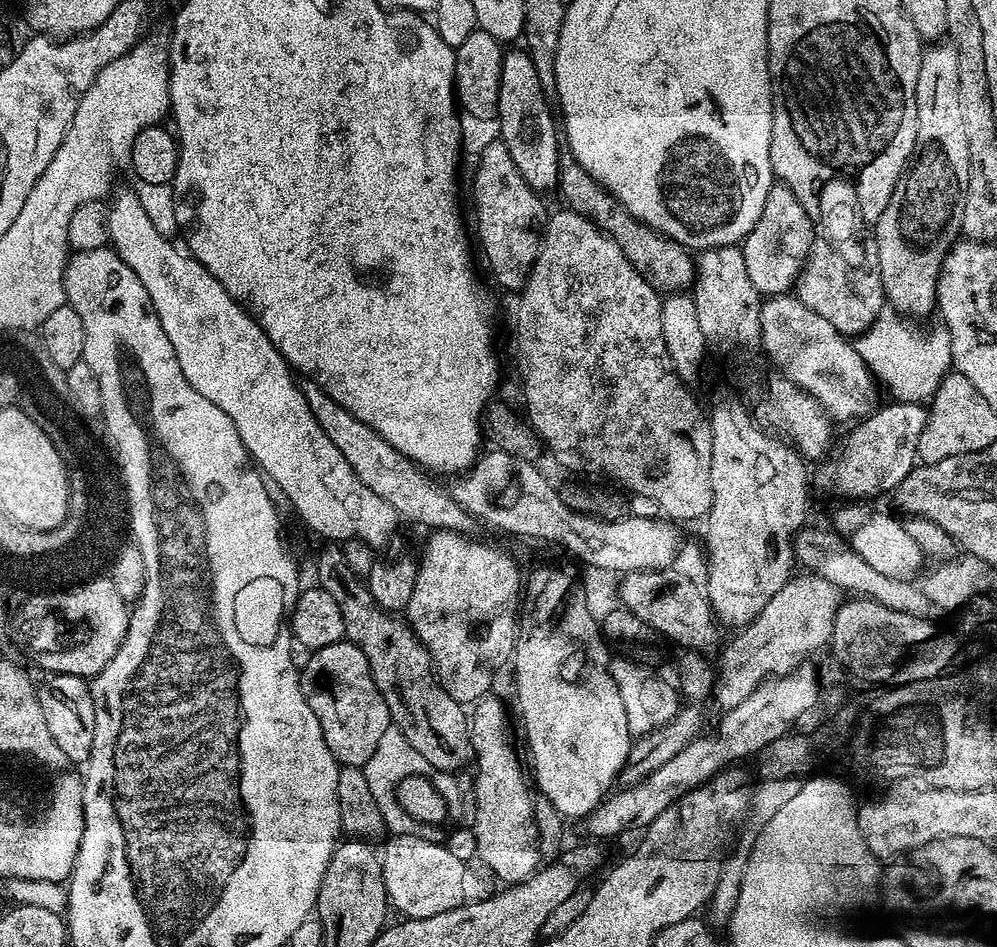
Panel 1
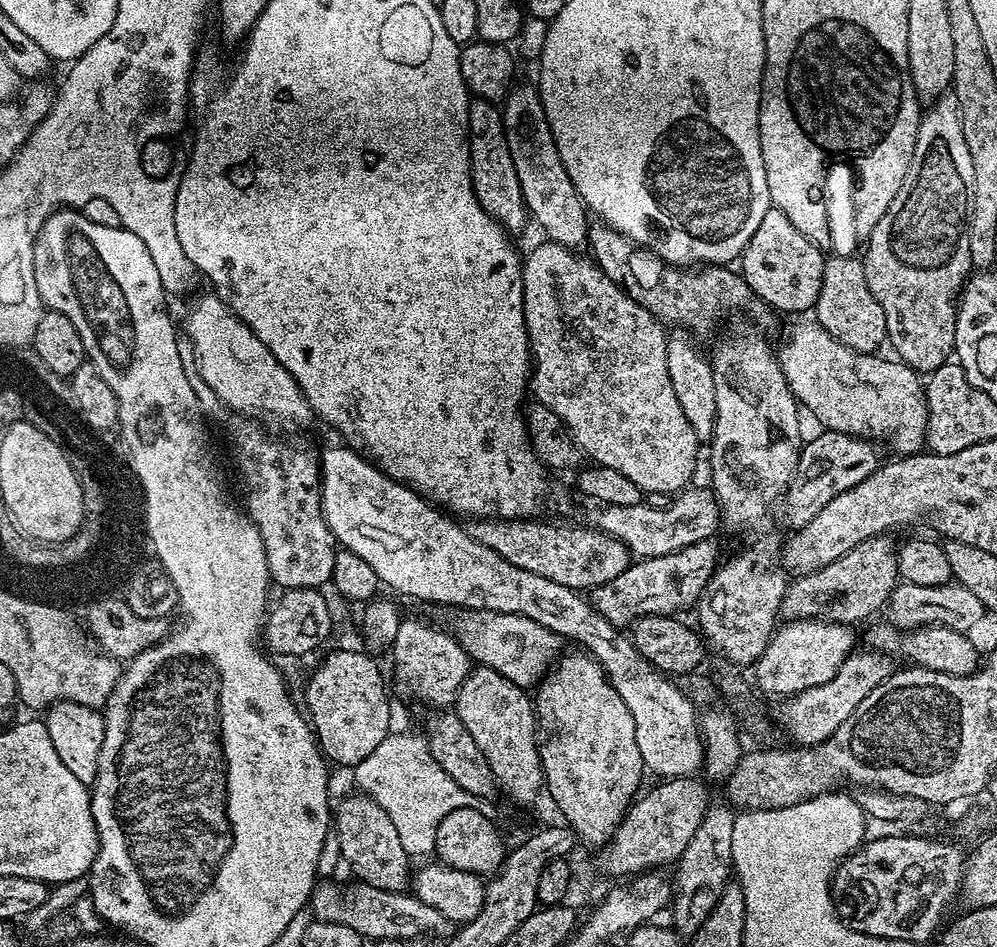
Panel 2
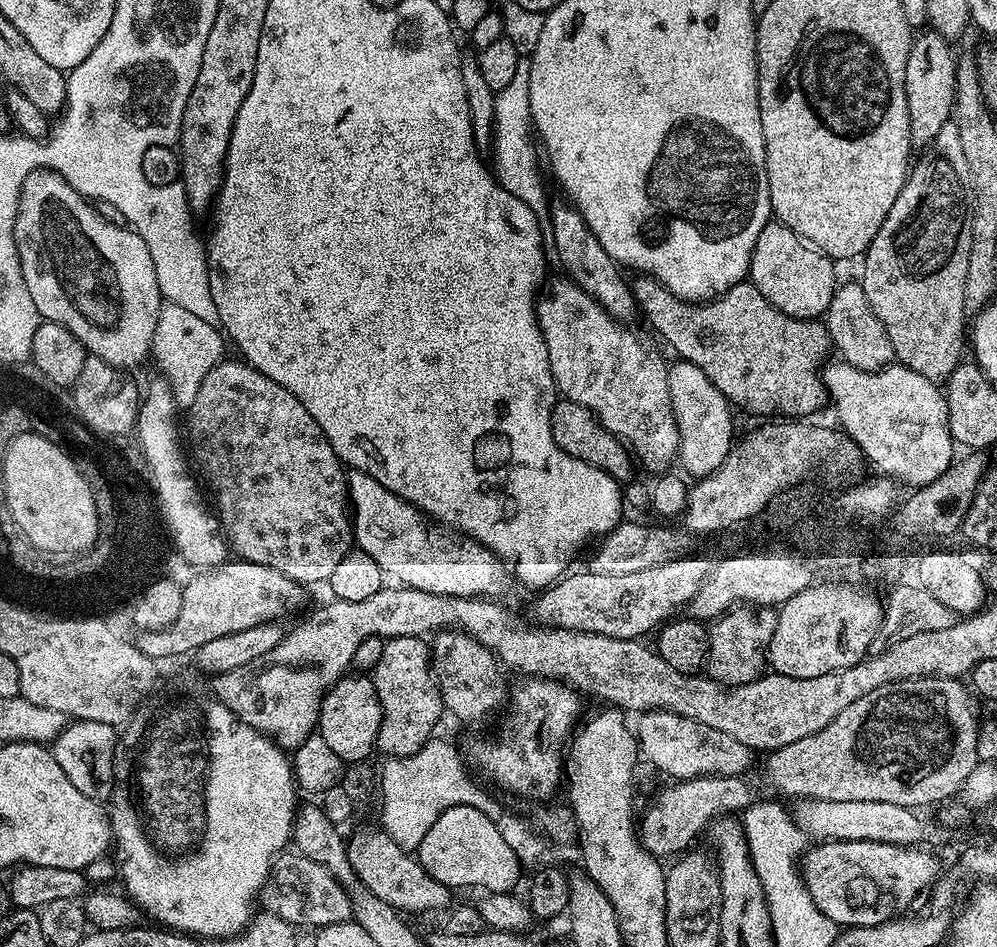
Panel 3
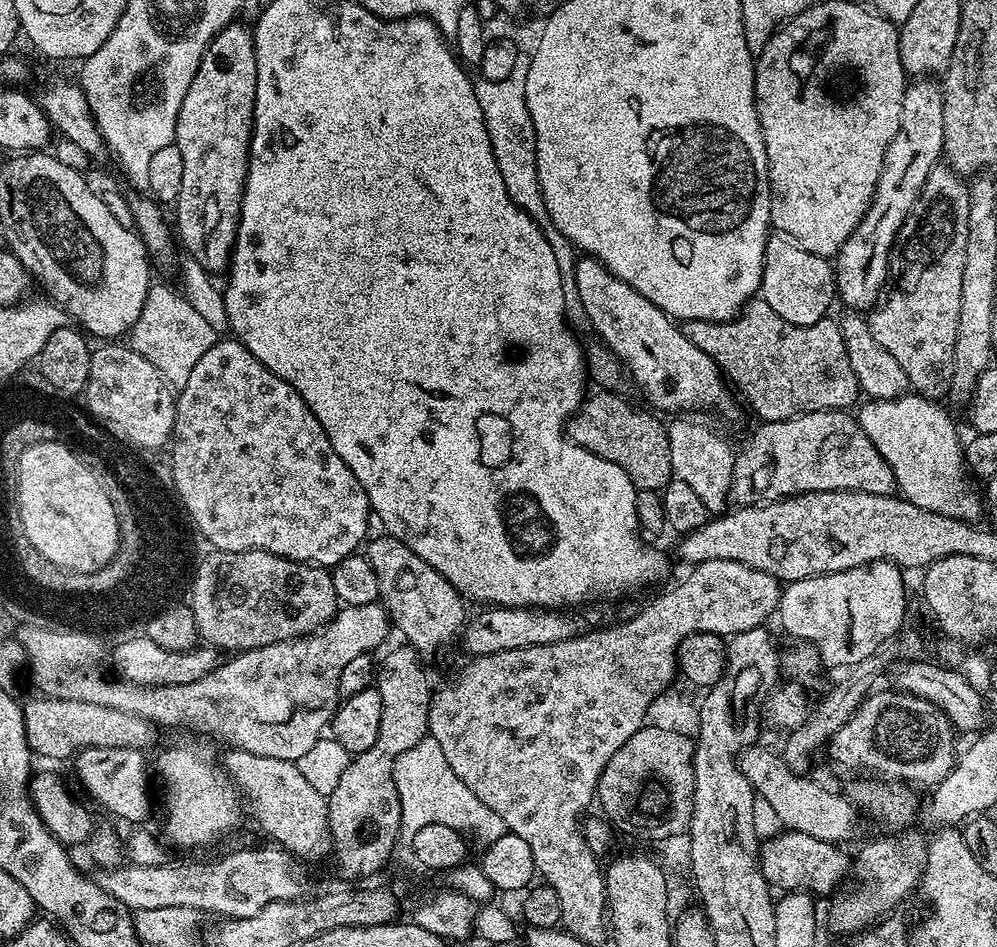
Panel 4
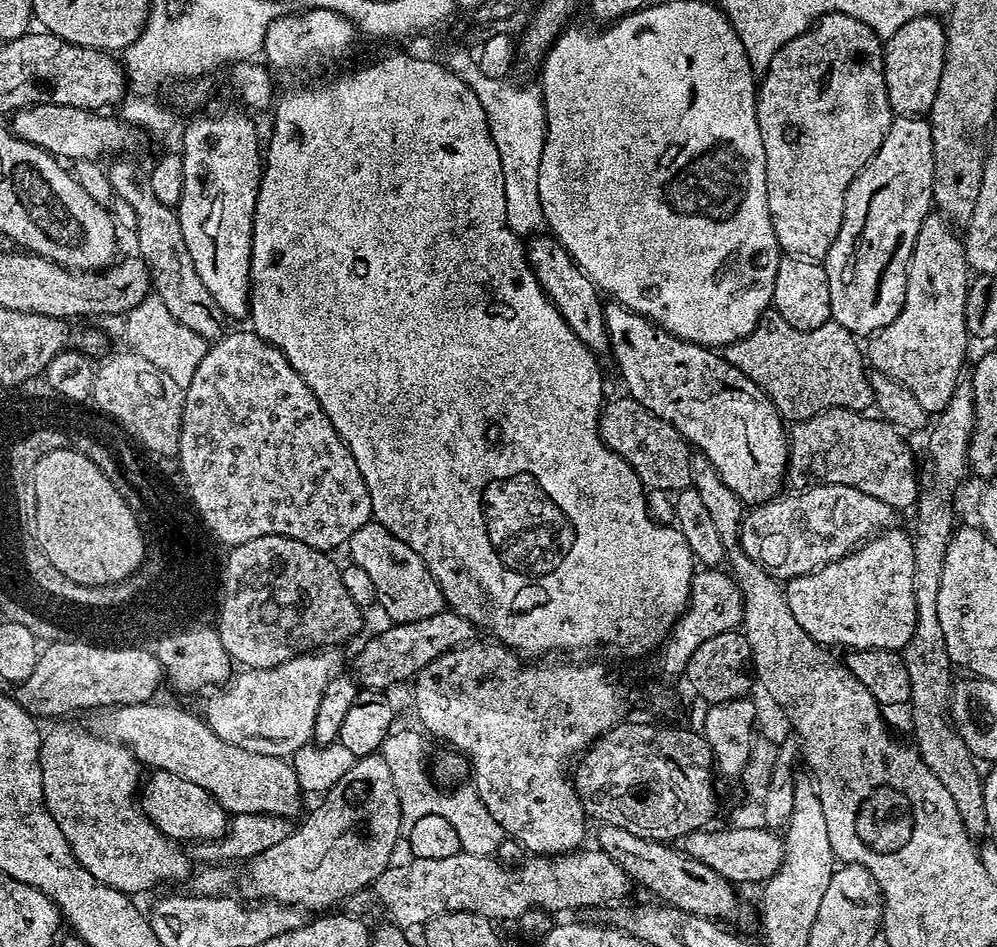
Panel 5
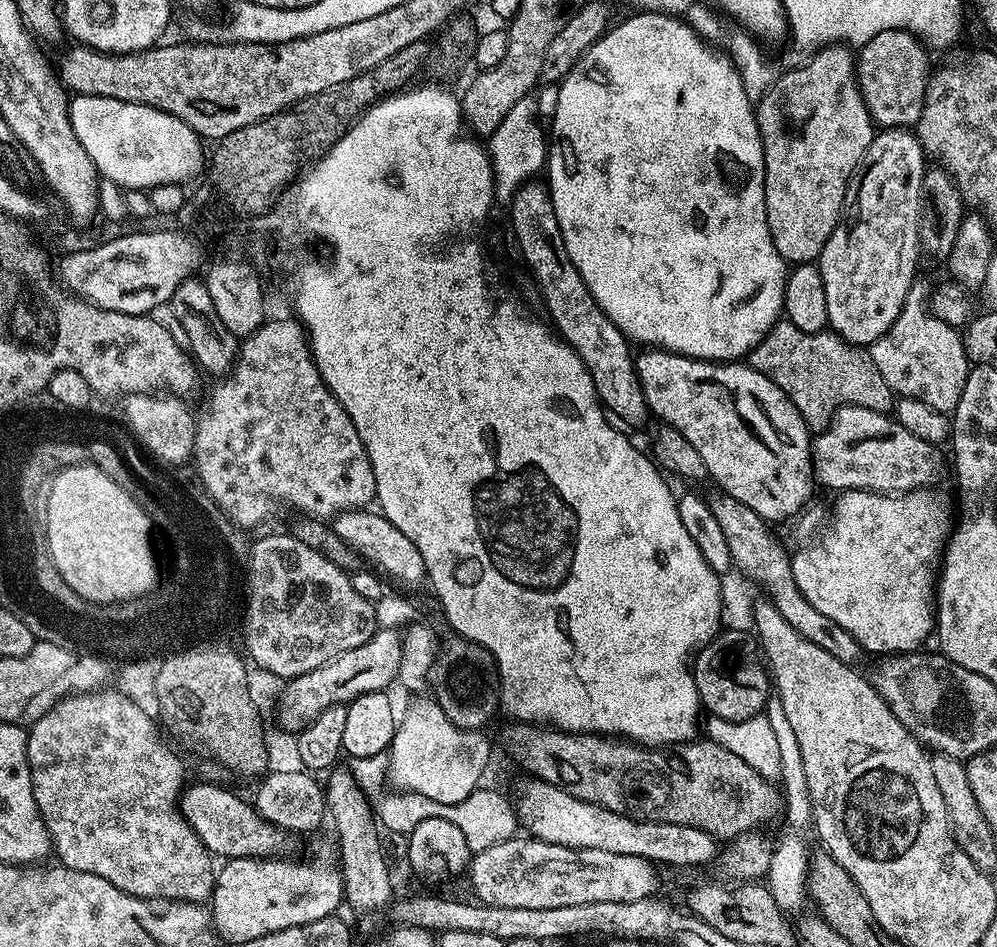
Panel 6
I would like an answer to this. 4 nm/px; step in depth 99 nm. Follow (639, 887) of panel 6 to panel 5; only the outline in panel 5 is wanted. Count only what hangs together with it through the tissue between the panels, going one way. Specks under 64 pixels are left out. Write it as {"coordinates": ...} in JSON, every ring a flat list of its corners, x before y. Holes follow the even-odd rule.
{"coordinates":[[584,846,574,852,564,852,561,856,532,854,527,857,528,861,525,864,520,864,517,868,507,868,496,859,495,855,470,854,463,850,450,854,450,858,408,858,405,864,396,862,388,867,373,882,370,892,371,895,376,895,377,902,384,907,384,912,388,915,385,917,391,923,405,930,413,930,412,928,419,929,443,912,473,912,482,914,493,922,516,922,531,908,540,908,551,914,568,912,571,908,603,909,605,906,623,901,623,896,628,892,628,884,630,885,630,877,626,870,622,870,622,866,614,862,610,854,600,851,595,846]]}

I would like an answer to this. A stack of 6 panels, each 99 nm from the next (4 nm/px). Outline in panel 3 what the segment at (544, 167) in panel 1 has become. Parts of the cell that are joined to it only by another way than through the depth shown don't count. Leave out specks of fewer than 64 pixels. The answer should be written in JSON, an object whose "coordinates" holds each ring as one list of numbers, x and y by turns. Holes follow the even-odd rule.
{"coordinates":[[570,202,564,204,553,203,548,209,548,221,550,230,554,234,551,247,556,249,556,256,560,264,565,268,567,279,573,280,582,290,602,305,615,320,621,322,631,321,631,316,637,315,636,299,632,296,632,285,627,279,620,277,621,265,602,250,602,242,594,238,594,230,586,226,582,214]]}

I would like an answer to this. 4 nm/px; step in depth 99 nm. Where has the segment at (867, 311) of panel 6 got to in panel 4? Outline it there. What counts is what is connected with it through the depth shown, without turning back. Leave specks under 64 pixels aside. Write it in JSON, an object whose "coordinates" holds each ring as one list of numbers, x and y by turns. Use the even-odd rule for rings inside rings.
{"coordinates":[[920,78,905,87,900,129,886,150,882,174,872,195,872,205,866,210,854,234,846,238,834,257,836,295,839,303,848,307,845,309,875,308,889,283,888,261,892,258,898,230,910,214,930,170,941,163,944,154,943,109,944,94,935,79]]}

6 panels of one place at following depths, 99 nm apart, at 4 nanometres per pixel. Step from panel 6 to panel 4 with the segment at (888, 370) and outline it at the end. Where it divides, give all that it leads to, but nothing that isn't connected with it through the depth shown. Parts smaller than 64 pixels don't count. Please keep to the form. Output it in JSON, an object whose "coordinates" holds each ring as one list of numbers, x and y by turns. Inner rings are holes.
{"coordinates":[[941,162,936,165,934,170,930,170,926,182,922,186,922,190,918,194,918,198,910,210,910,214,902,222,902,226,896,235,896,244,892,248,892,258,888,261,890,283,887,285,886,295,866,316,869,326,872,327,872,333,874,334,875,341,878,342,878,346,883,346,887,353,898,362,898,366,902,366,902,370,906,370,906,378,908,379,909,385,911,385,919,395,929,398,940,398,940,395,945,395,945,393,948,392,948,383,952,381,954,338,958,338,958,310,962,306,962,266,966,266,966,226,970,218,970,194,968,193,968,184,960,180,963,179,961,179,957,173,953,172,952,169,948,167,947,163]]}

